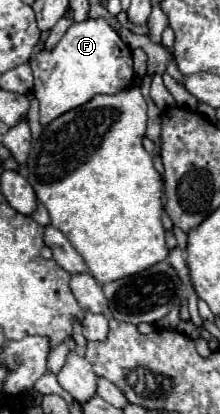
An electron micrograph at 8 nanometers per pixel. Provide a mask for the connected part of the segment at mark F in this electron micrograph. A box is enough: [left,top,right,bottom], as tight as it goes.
[30,18,134,124]

